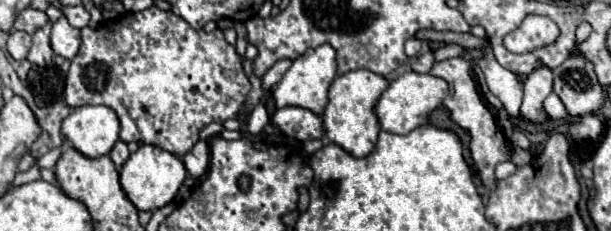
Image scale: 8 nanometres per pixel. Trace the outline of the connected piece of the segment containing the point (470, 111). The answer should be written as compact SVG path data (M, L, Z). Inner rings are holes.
M450 58L450 60L444 60L444 62L436 62L430 70L432 76L438 76L442 80L446 80L450 84L450 90L448 90L448 96L444 98L442 106L450 112L450 118L452 122L456 122L460 128L464 128L472 140L470 140L470 156L476 164L476 170L478 170L478 176L482 180L482 192L484 194L490 194L492 190L496 190L496 176L494 176L494 170L500 162L506 162L512 158L510 154L510 146L508 146L508 140L506 136L498 130L496 126L496 120L492 116L492 112L486 108L486 104L482 102L482 98L478 96L476 92L476 84L474 84L474 78L470 74L472 70L472 62L468 60L462 60L462 58Z

